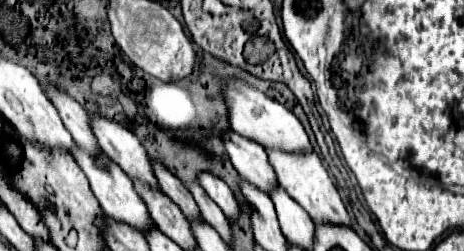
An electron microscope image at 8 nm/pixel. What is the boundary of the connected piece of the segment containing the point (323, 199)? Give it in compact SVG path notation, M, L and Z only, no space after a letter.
M281 150L277 152L267 152L269 154L269 162L277 172L279 184L285 188L285 192L301 206L305 208L305 212L311 216L313 222L317 224L331 224L331 226L347 226L351 228L351 220L347 214L347 208L335 188L335 184L331 182L327 170L323 168L319 156L315 152L311 154L285 154Z

